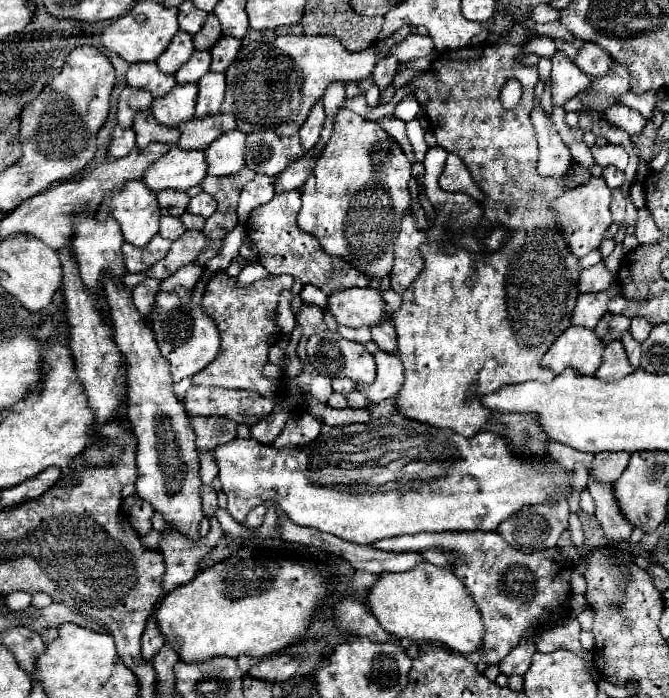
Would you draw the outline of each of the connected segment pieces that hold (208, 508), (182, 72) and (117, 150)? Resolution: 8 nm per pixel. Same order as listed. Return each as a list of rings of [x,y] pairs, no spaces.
[[[201,486],[201,498],[203,498],[203,514],[207,518],[215,516],[217,512],[217,492],[211,486]]]
[[[195,50],[191,54],[191,58],[177,70],[175,78],[179,84],[197,82],[203,74],[209,72],[209,64],[211,64],[211,54],[205,50]]]
[[[115,126],[113,140],[111,140],[111,144],[109,144],[109,154],[111,154],[113,158],[123,158],[123,156],[127,156],[133,148],[135,148],[135,130],[133,130],[133,128]]]

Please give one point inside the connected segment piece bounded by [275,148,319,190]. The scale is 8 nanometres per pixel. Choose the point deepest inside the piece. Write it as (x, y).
(294, 177)

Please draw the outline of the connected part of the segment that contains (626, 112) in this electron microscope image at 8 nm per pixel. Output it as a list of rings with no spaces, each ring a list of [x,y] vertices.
[[[615,104],[605,112],[605,120],[611,124],[617,124],[619,128],[623,128],[627,134],[637,134],[643,130],[643,126],[647,124],[647,118],[643,118],[637,110],[627,108],[623,104]]]

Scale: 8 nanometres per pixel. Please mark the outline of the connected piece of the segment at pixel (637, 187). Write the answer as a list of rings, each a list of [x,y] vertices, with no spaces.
[[[633,182],[629,186],[629,196],[631,196],[631,200],[633,200],[633,204],[635,204],[637,210],[645,208],[645,188],[643,188],[641,182]]]

